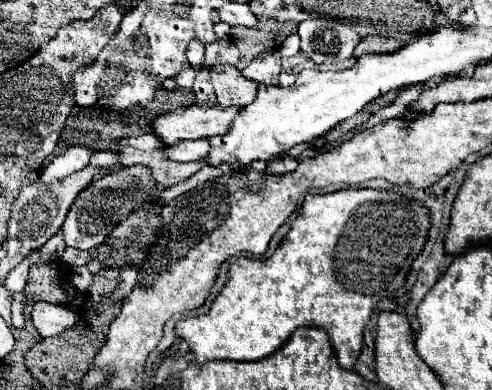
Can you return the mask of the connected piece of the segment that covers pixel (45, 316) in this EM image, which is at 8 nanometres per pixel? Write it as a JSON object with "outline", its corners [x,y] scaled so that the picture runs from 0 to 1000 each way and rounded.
{"outline":[[[77,774],[63,795],[63,826],[75,851],[96,867],[124,856],[132,841],[144,841],[157,826],[157,805],[136,785],[116,785],[100,774]]]}

